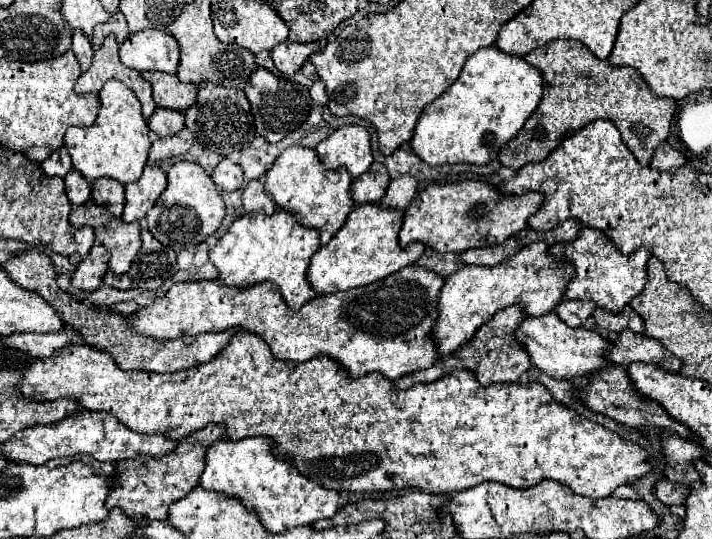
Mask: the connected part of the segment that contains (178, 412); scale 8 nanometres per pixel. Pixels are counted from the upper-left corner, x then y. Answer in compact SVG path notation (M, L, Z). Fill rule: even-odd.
M237 331L227 347L217 353L211 361L199 365L199 367L191 367L191 369L183 369L177 373L145 373L145 371L121 371L117 367L117 363L113 359L109 359L109 355L101 355L101 351L95 351L89 345L69 345L63 347L61 351L55 351L55 355L45 357L45 359L33 359L25 369L23 369L23 377L21 377L21 385L19 385L19 393L25 399L33 399L33 401L55 401L55 399L71 399L77 401L79 407L87 409L87 411L105 411L111 413L113 417L117 417L119 423L123 423L125 427L129 427L135 433L165 433L167 437L179 441L185 435L191 435L193 431L205 427L207 423L219 423L225 425L225 431L229 435L231 441L237 439L245 439L245 437L269 437L273 443L273 451L279 459L285 459L287 463L291 463L303 477L319 483L325 489L335 489L335 491L401 491L405 487L415 487L421 491L429 491L433 495L449 495L455 491L463 491L469 487L475 487L483 481L499 481L503 485L515 487L515 489L529 489L535 487L537 483L541 483L543 479L551 479L551 481L559 481L561 485L573 489L573 493L589 497L589 499L603 499L609 497L617 487L633 483L635 479L643 477L645 473L651 471L651 467L655 467L655 459L641 447L637 447L635 443L623 441L619 435L607 431L605 427L587 421L585 417L577 415L573 409L557 403L551 393L535 381L529 381L525 385L521 383L495 383L489 387L481 387L479 381L475 379L473 373L469 371L453 371L451 375L427 383L427 385L413 385L405 391L395 391L391 387L391 381L385 379L379 373L371 373L359 379L351 379L347 375L347 371L335 363L329 357L315 357L307 363L293 363L293 361L277 361L269 355L269 347L263 339L259 339L257 335L249 333L249 331Z

